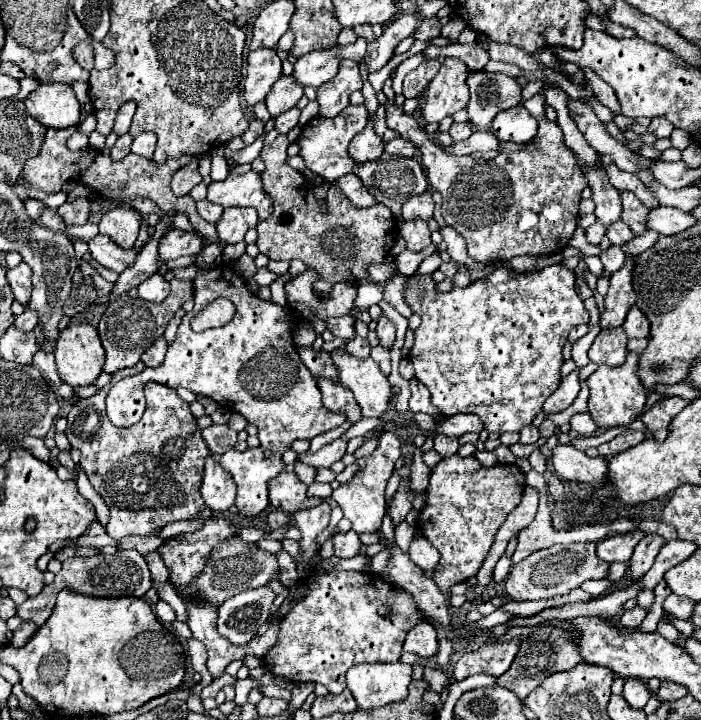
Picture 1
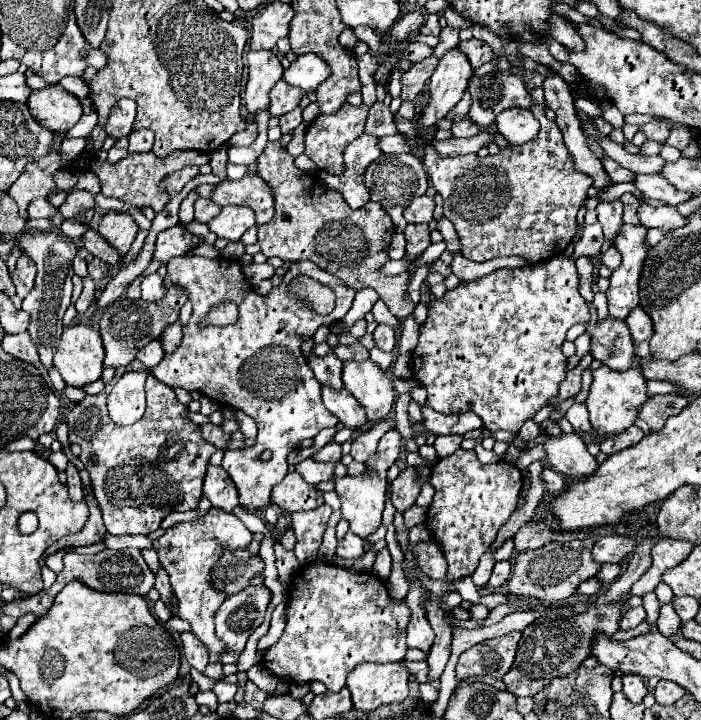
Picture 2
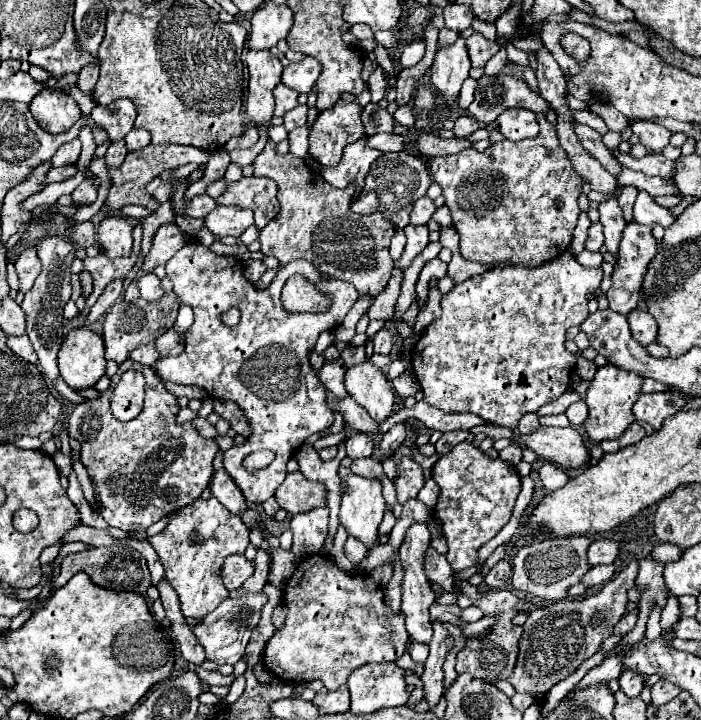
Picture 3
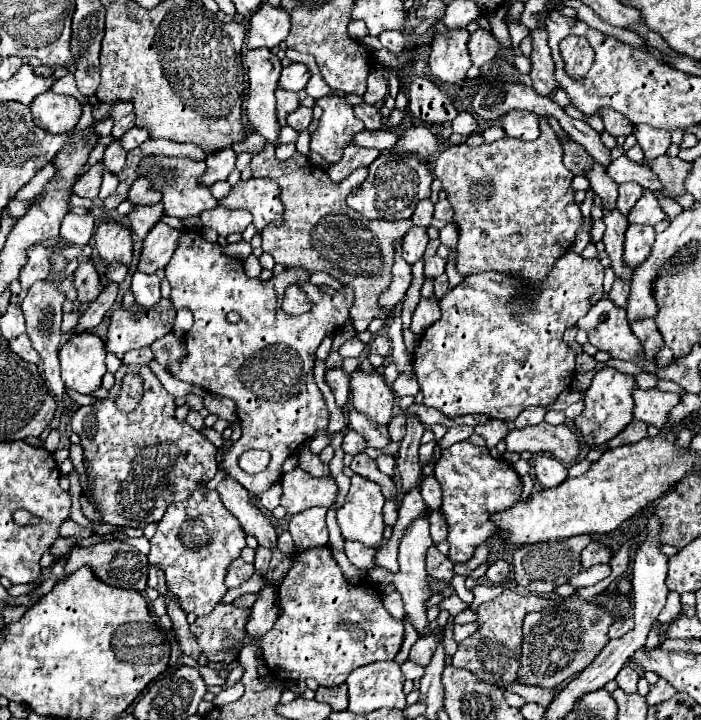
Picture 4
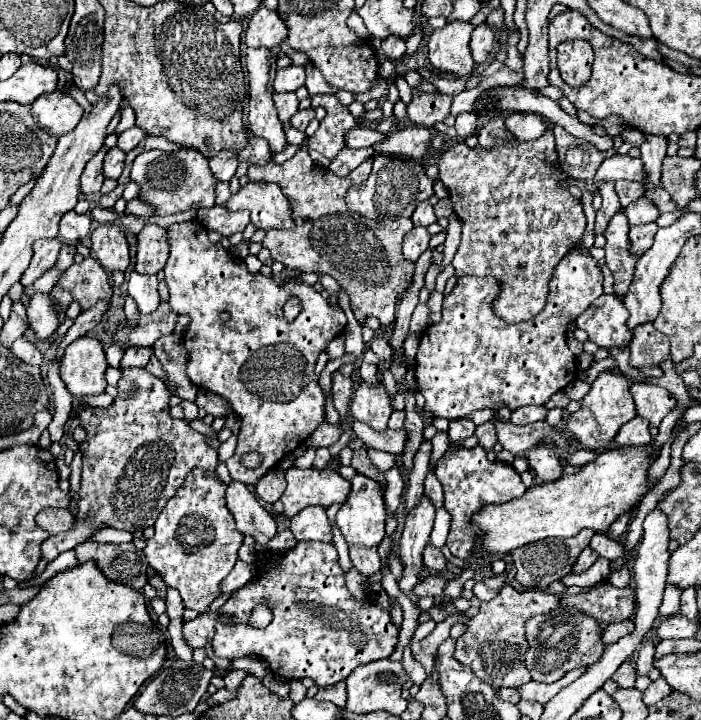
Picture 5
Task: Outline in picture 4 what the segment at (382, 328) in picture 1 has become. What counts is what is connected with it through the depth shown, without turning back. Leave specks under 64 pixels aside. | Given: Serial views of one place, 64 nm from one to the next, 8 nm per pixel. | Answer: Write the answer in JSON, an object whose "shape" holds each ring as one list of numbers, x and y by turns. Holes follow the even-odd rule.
{"shape":[[376,334,376,338,370,342,370,352,382,356,382,358,388,358,390,352,392,352,392,346,390,346,390,340,386,334]]}

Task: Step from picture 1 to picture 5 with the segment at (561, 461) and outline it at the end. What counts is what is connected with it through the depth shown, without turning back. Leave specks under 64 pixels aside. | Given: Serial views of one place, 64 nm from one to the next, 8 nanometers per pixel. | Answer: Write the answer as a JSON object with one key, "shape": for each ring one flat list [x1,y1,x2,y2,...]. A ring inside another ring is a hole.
{"shape":[[494,416,492,418,494,426,496,426,496,436,498,442,502,444,504,450,518,454,518,452,526,452,532,446,536,446,540,440,550,440,558,446,560,452,568,450,568,440,562,438,558,434,556,428,552,428,546,420,536,422,536,424,526,424,526,426,518,426,512,422,504,422,502,418]]}

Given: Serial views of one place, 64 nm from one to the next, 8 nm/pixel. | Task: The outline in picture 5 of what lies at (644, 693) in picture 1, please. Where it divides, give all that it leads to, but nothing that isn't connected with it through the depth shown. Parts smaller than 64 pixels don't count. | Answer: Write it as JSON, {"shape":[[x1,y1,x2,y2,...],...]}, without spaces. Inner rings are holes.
{"shape":[[626,660,624,664,620,664,620,668,616,670,616,676,612,676,612,680,618,682,620,688,634,688,634,680,636,680,634,666]]}

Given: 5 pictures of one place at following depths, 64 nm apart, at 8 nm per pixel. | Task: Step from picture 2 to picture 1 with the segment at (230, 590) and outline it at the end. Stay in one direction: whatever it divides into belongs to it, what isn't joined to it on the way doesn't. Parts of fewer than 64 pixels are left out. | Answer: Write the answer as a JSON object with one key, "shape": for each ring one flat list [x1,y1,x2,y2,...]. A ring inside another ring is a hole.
{"shape":[[226,540,218,544,212,550,212,556,202,570,202,574,192,582,190,588,180,588,180,594,192,594,200,600,212,602,212,604,222,604,224,600,248,590,248,588,258,588,266,586,268,580,278,572,278,562,276,556,256,548,254,544,246,544,240,540]]}

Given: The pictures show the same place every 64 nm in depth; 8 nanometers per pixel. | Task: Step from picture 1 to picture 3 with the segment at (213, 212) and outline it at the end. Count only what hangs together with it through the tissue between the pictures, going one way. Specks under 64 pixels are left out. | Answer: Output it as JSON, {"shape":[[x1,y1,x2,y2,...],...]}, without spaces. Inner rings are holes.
{"shape":[[188,179,180,181,176,180,172,184,172,196,170,202,174,206,176,214,184,214,184,216,192,216,192,218,204,218,208,212,212,212,218,204,214,198,210,198,208,194,198,194,190,200,186,200,186,190,188,190]]}

